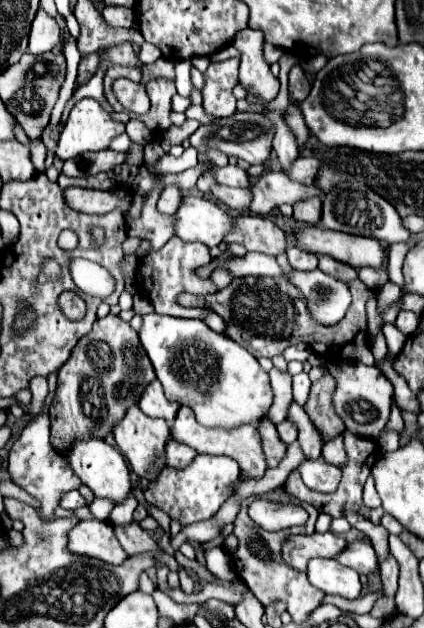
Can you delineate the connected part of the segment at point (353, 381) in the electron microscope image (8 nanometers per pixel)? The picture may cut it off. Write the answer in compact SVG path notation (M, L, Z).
M334 361L334 363L328 363L328 371L336 379L336 391L332 395L334 411L344 421L346 429L352 431L354 435L360 435L366 439L376 439L380 435L380 431L384 429L388 415L390 415L392 383L380 373L378 367L374 367L374 365L370 367L360 361L356 361L356 363Z

